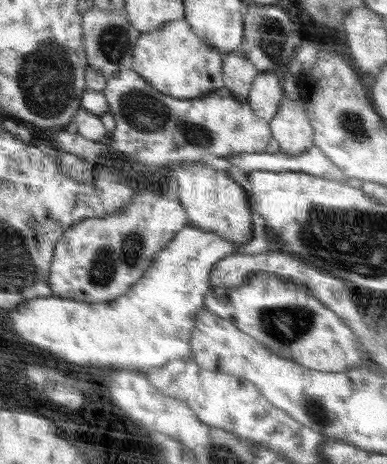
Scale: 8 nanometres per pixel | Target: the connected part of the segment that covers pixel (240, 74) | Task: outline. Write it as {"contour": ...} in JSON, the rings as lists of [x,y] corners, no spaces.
{"contour":[[[235,51],[228,54],[223,61],[224,87],[236,96],[241,102],[246,102],[250,87],[258,76],[258,70],[246,58]]]}

